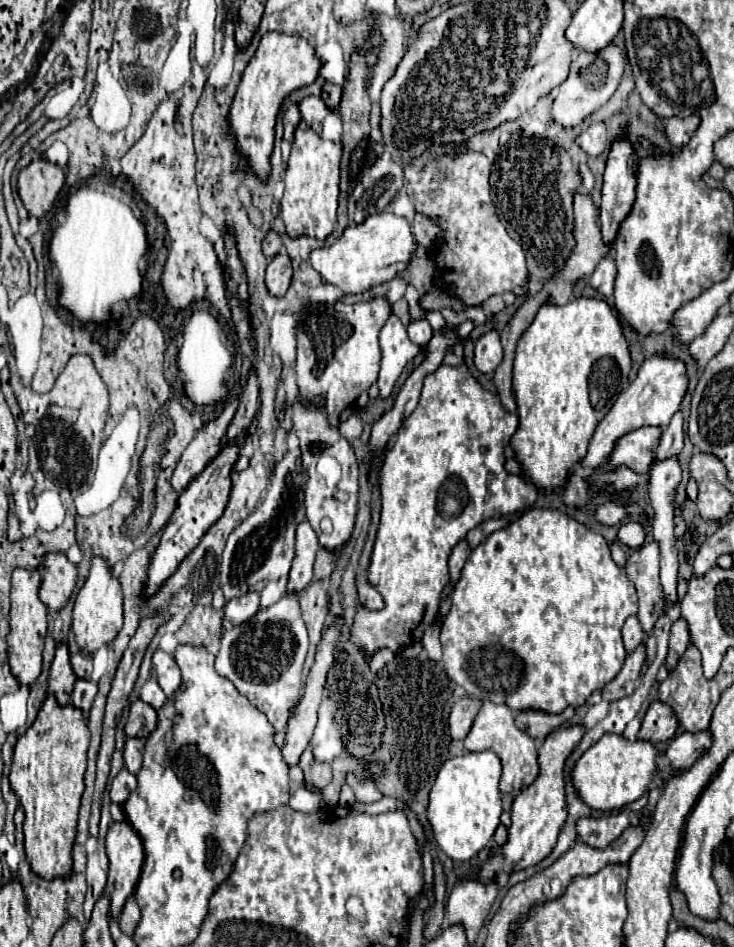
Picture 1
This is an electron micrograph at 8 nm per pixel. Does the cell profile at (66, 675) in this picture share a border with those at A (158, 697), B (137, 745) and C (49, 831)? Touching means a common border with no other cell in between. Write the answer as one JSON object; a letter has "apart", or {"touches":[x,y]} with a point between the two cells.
{"A":"apart","B":"apart","C":{"touches":[57,702]}}

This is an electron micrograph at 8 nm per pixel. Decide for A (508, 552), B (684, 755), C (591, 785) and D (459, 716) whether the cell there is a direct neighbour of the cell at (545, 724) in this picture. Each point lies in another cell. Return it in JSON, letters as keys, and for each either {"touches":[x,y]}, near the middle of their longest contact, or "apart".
{"A":{"touches":[545,710]},"B":"apart","C":"apart","D":"apart"}

